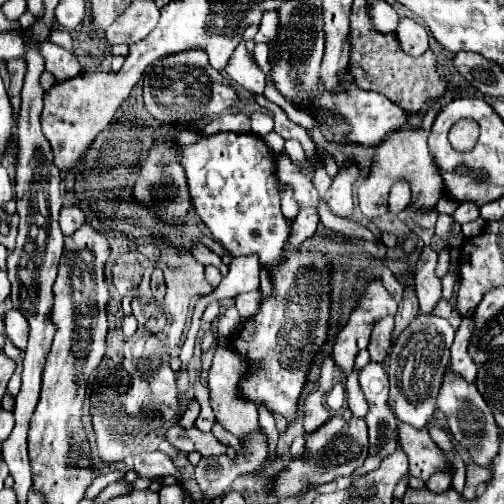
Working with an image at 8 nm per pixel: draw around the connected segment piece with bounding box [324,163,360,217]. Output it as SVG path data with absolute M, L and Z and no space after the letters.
M348 163L344 169L338 171L336 179L332 181L332 187L326 191L324 201L328 203L330 211L340 217L348 217L354 211L352 203L352 183L360 175L358 167L354 163Z

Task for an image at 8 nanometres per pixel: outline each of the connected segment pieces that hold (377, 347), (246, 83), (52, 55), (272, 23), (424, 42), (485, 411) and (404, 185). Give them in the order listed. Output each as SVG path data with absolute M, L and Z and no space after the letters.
M382 317L380 321L376 321L374 329L372 329L372 337L370 337L370 345L368 345L368 351L370 351L370 359L372 361L384 361L386 359L386 353L390 349L390 337L392 337L392 327L394 327L394 321L392 317Z
M244 41L238 43L238 47L234 49L232 57L228 59L226 65L226 75L230 79L234 79L238 85L246 87L250 93L254 95L262 95L264 87L266 87L266 75L262 73L262 69L254 63L252 55L248 53Z
M42 43L40 53L46 61L46 71L50 71L56 77L56 81L66 81L70 77L80 75L82 71L78 59L54 43Z
M268 11L262 17L262 25L260 25L260 31L254 37L254 41L256 43L258 41L268 43L268 41L272 41L272 37L276 37L276 31L278 31L278 13L276 11Z
M402 17L396 35L398 35L398 41L400 41L404 53L408 53L412 57L418 57L428 49L430 35L428 35L426 27L422 23L418 23L416 19Z
M448 367L446 373L444 373L444 381L442 381L436 405L446 415L446 421L448 421L448 427L450 427L454 439L470 451L472 459L478 465L488 467L492 457L498 453L498 445L500 445L498 431L500 429L498 429L496 421L494 421L492 411L488 409L486 401L478 393L476 385L474 383L466 383L458 373L452 373L452 369Z
M398 179L398 181L392 185L392 191L390 191L390 211L392 211L392 213L402 211L402 209L410 203L410 193L412 193L412 189L410 189L408 181Z

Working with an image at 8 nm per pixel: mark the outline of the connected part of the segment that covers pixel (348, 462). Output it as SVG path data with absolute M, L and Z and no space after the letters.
M334 415L322 427L318 427L316 431L306 433L304 439L306 439L304 455L292 457L288 467L282 469L270 481L270 489L272 489L274 495L294 497L294 495L298 495L298 493L302 493L310 487L330 483L338 477L348 477L358 467L362 467L366 457L368 457L368 429L366 429L366 421L362 421L362 419L344 421L344 419L338 419L338 415Z

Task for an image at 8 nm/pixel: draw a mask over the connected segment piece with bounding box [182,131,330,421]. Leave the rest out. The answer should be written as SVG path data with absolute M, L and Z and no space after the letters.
M222 131L208 137L202 137L194 145L184 147L182 153L182 167L188 177L190 199L194 211L206 223L210 233L224 249L234 249L234 255L258 255L260 265L272 271L274 295L264 299L260 311L246 321L244 325L256 325L254 331L236 331L230 341L234 349L246 357L248 361L260 359L260 371L248 369L246 379L240 385L240 391L246 399L254 401L256 405L266 403L270 411L278 411L288 421L296 415L296 403L306 383L306 375L314 355L320 351L320 345L326 341L328 333L328 297L330 297L330 265L326 263L320 251L304 251L304 249L286 249L286 241L290 235L290 223L284 219L280 211L280 195L278 195L278 177L274 169L274 159L270 157L268 145L254 133L232 133Z

